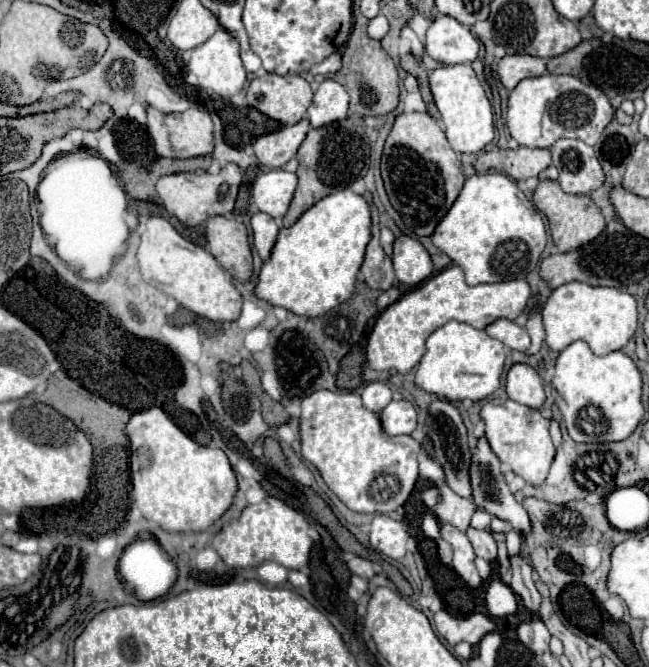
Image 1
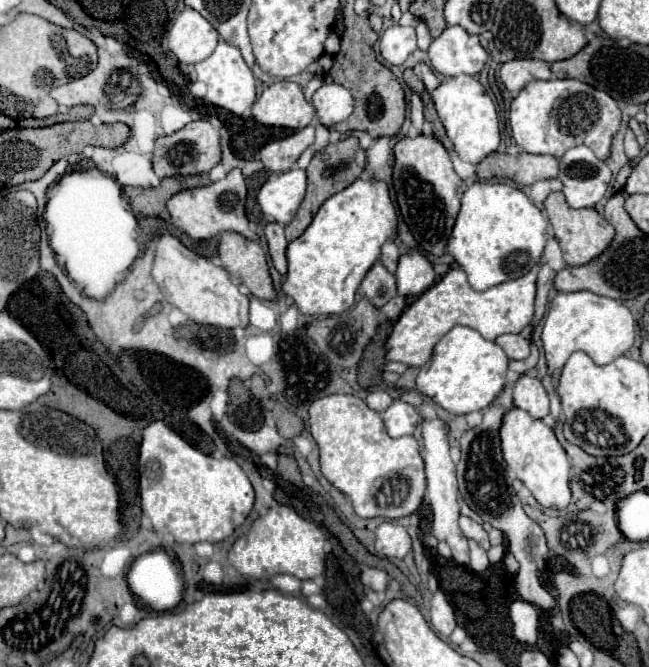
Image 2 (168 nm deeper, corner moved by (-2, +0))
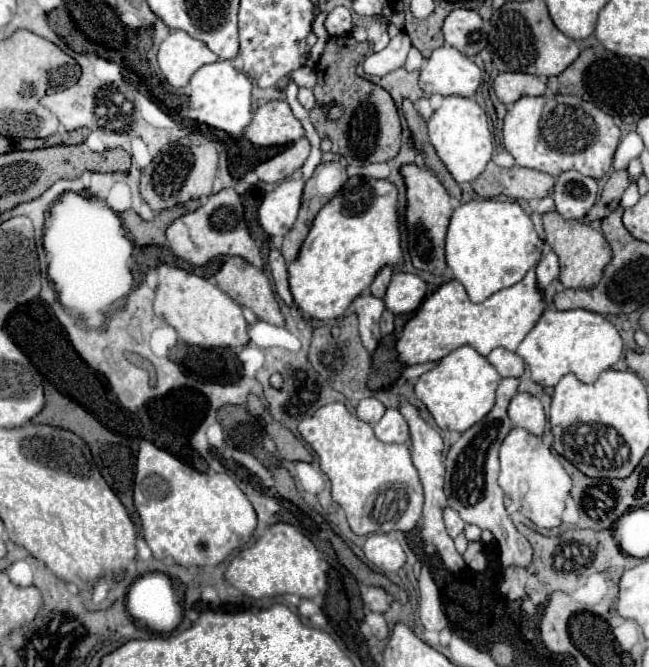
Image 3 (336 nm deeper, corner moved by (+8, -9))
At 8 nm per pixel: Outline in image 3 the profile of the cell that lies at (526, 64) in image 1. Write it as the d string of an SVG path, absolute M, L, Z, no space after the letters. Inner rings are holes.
M500 72L494 80L494 92L502 104L514 104L522 96L546 96L546 78L522 74L522 72Z

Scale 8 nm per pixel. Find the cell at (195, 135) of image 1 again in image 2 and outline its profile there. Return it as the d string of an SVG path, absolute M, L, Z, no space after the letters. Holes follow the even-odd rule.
M198 119L172 135L158 137L154 143L154 171L160 179L174 175L208 173L220 161L220 131L214 123Z

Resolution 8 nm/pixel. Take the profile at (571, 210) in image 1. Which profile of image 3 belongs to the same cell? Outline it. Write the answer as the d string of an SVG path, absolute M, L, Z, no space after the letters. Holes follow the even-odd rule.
M548 212L542 216L542 220L544 220L546 242L550 244L554 254L560 258L560 282L564 284L564 288L590 290L590 286L596 286L598 278L602 278L602 270L612 258L612 250L604 234L580 220L566 220L558 212Z

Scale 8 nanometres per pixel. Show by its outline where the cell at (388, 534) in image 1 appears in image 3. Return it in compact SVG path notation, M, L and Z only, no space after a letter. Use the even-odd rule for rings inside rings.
M372 534L372 536L368 536L362 550L364 550L364 556L382 574L398 572L406 562L406 554L404 554L400 542L392 534Z

